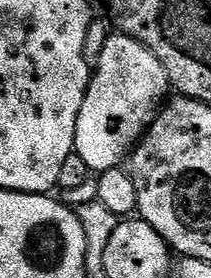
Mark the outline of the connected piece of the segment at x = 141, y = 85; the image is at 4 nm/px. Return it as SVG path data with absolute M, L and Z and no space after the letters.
M113 35L107 38L106 45L98 56L98 64L96 60L96 67L93 69L84 98L84 106L80 106L80 118L76 118L74 150L76 155L84 158L84 162L88 162L90 171L94 174L119 167L129 157L138 141L146 135L146 129L154 121L156 113L163 107L167 99L166 91L169 93L172 88L166 68L156 58L156 54L149 52L143 44L136 42L131 36Z

